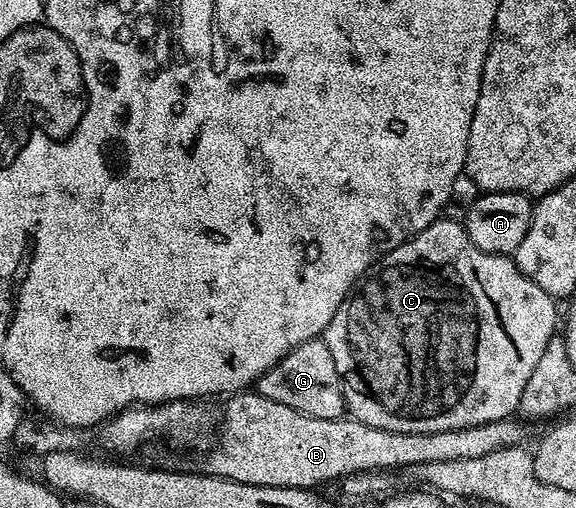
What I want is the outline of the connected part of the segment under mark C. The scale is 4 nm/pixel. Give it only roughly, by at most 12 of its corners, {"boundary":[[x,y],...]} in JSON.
{"boundary":[[444,216],[323,340],[387,432],[517,414],[558,303]]}

